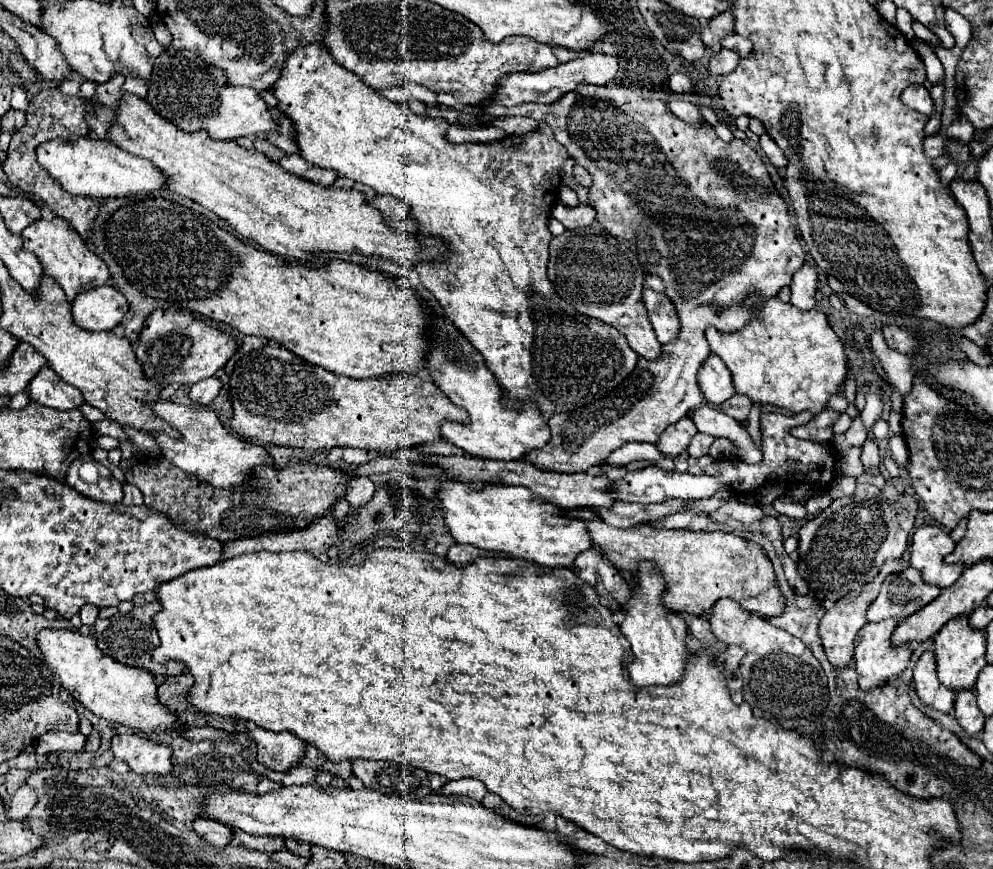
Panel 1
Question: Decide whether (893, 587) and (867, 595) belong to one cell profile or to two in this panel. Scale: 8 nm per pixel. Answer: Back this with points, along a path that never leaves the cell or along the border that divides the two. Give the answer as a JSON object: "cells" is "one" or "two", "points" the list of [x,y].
{"cells":"two","points":[[867,622],[868,608],[878,597],[884,580],[889,575],[897,574],[909,566]]}

